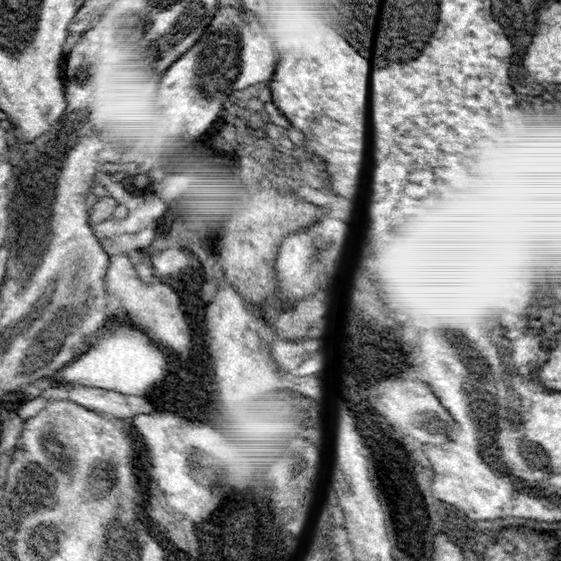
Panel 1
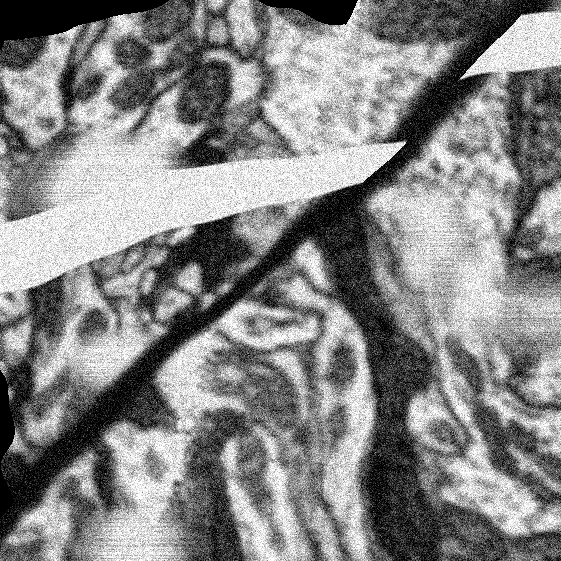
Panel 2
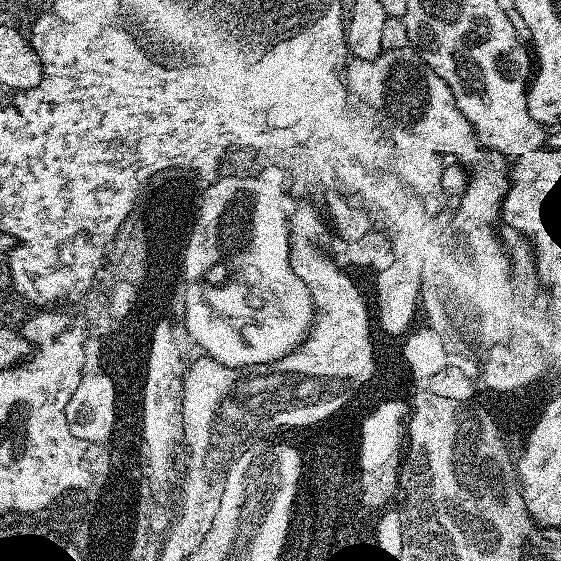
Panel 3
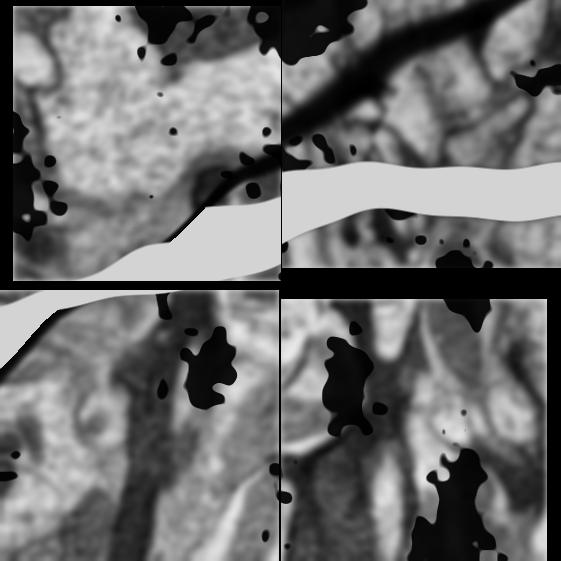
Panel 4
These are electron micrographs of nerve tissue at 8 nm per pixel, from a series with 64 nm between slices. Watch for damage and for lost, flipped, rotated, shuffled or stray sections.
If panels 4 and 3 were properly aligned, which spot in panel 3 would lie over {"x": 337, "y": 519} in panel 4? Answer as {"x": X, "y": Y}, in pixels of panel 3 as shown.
{"x": 333, "y": 478}

